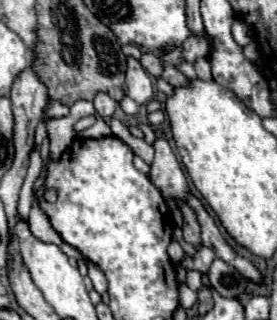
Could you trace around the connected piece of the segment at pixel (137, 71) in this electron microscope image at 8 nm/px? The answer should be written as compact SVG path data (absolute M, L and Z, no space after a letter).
M128 57L128 69L126 69L126 95L132 97L138 105L144 105L152 99L154 95L154 87L152 81L148 77L148 73L144 71L144 67L140 65L138 59Z

